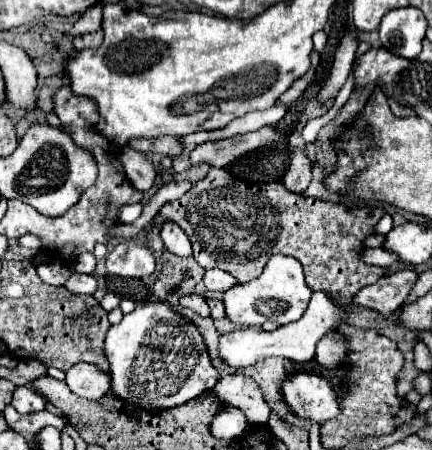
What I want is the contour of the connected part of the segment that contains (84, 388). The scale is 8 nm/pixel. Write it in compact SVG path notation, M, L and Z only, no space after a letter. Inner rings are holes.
M77 363L67 371L67 385L75 395L85 399L101 399L111 389L109 371L101 371L93 363Z

